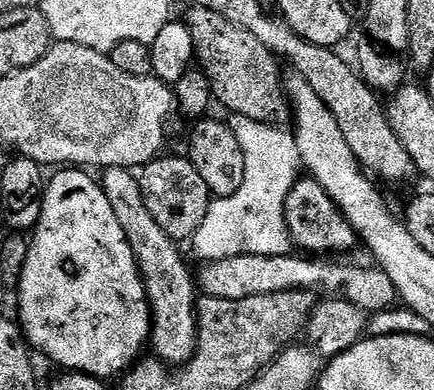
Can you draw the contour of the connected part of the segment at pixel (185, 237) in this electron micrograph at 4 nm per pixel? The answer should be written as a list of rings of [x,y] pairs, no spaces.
[[[160,155],[154,161],[142,166],[137,176],[141,183],[141,195],[145,195],[145,207],[149,207],[149,215],[157,219],[161,231],[169,235],[176,243],[190,242],[195,236],[197,227],[205,223],[205,215],[212,203],[209,187],[205,187],[205,179],[201,179],[197,167],[186,156],[167,157]]]

